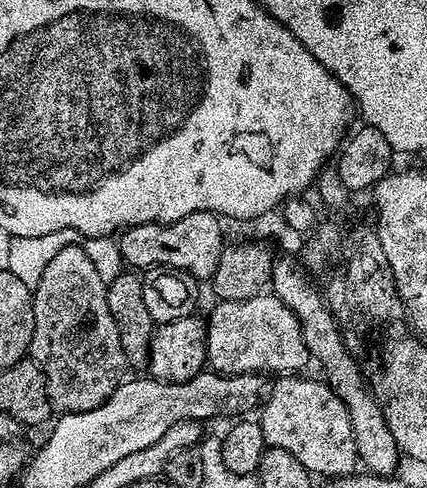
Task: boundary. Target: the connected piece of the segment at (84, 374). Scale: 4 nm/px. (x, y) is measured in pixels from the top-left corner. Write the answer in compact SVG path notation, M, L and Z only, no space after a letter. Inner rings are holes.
M71 244L49 261L33 292L34 328L28 355L44 373L51 404L62 413L96 409L123 382L122 367L127 366L108 307L106 283L83 246Z

